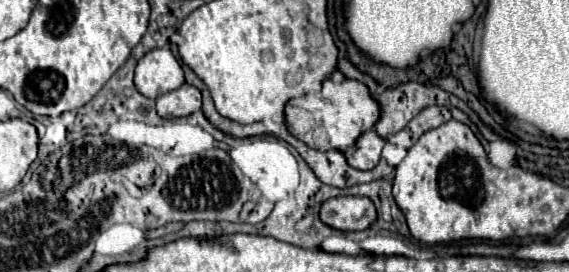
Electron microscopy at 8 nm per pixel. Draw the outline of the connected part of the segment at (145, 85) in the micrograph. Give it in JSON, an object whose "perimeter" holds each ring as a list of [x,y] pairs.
{"perimeter":[[[156,48],[138,60],[134,84],[146,98],[158,98],[180,88],[184,84],[184,72],[168,48]]]}

